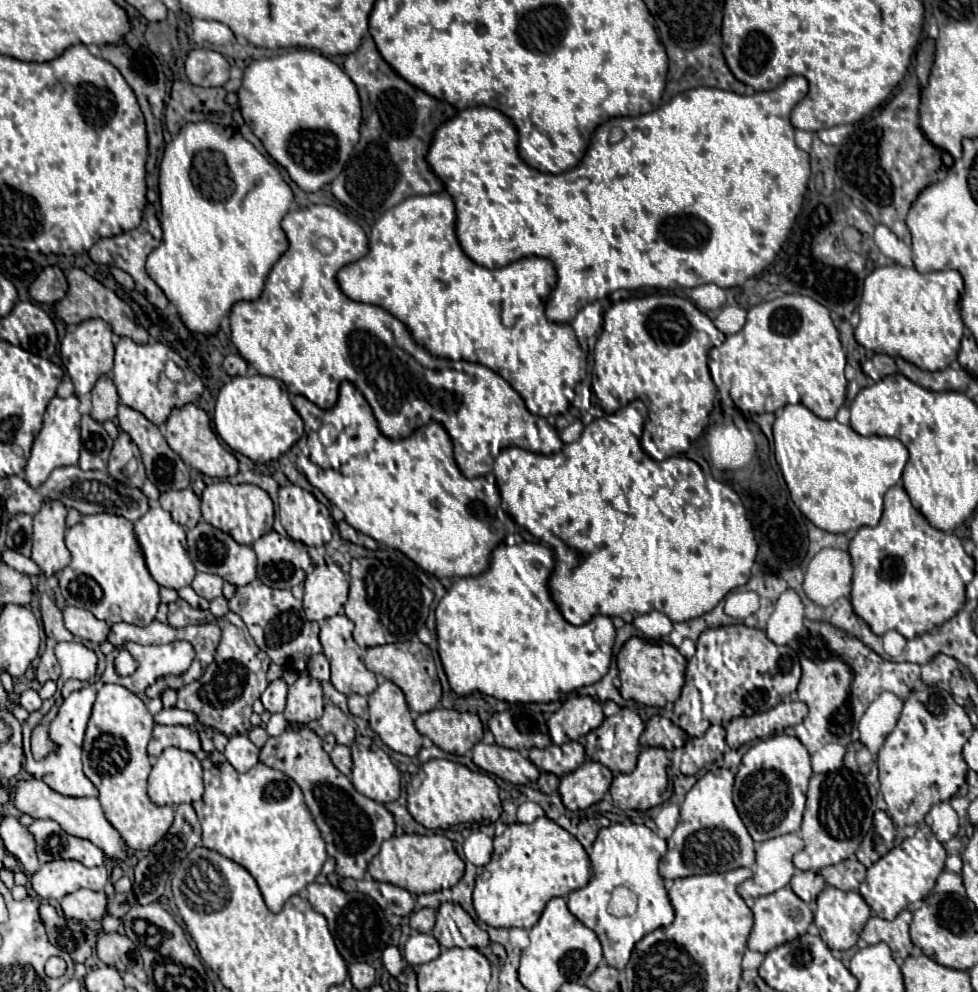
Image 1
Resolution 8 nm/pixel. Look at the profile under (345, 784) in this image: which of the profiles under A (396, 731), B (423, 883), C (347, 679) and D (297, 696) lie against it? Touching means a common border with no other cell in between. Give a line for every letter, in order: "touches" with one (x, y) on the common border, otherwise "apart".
A: apart
B: touches (377, 853)
C: apart
D: touches (298, 724)

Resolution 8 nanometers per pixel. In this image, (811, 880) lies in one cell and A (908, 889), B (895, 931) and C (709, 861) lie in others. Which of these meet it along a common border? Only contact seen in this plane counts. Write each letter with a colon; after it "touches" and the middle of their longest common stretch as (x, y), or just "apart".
A: apart
B: apart
C: apart

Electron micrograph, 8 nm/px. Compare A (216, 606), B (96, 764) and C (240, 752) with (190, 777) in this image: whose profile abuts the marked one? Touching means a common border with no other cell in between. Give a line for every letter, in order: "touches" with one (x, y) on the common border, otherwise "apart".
A: apart
B: touches (147, 792)
C: apart

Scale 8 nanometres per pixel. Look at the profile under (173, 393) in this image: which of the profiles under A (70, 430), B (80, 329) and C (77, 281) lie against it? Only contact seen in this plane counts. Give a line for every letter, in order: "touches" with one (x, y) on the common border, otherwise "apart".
A: apart
B: touches (113, 355)
C: touches (132, 339)

